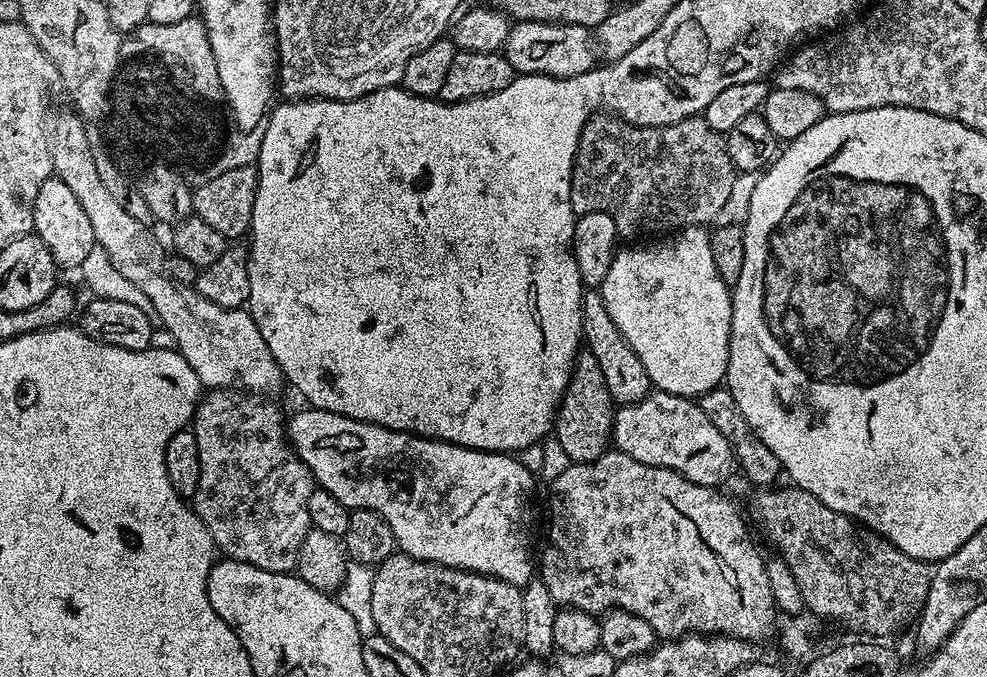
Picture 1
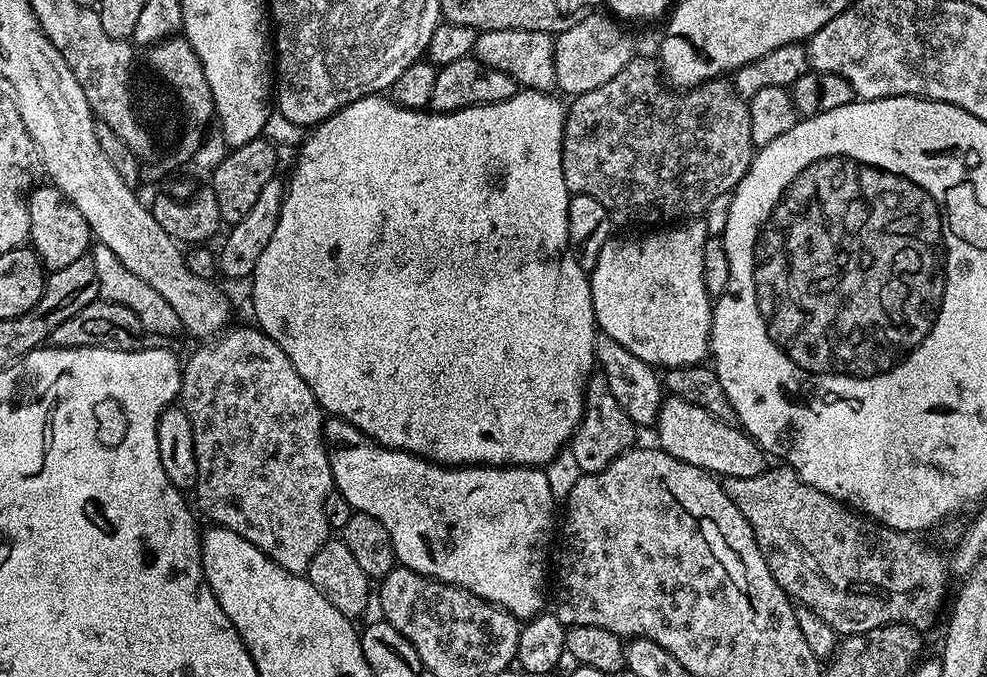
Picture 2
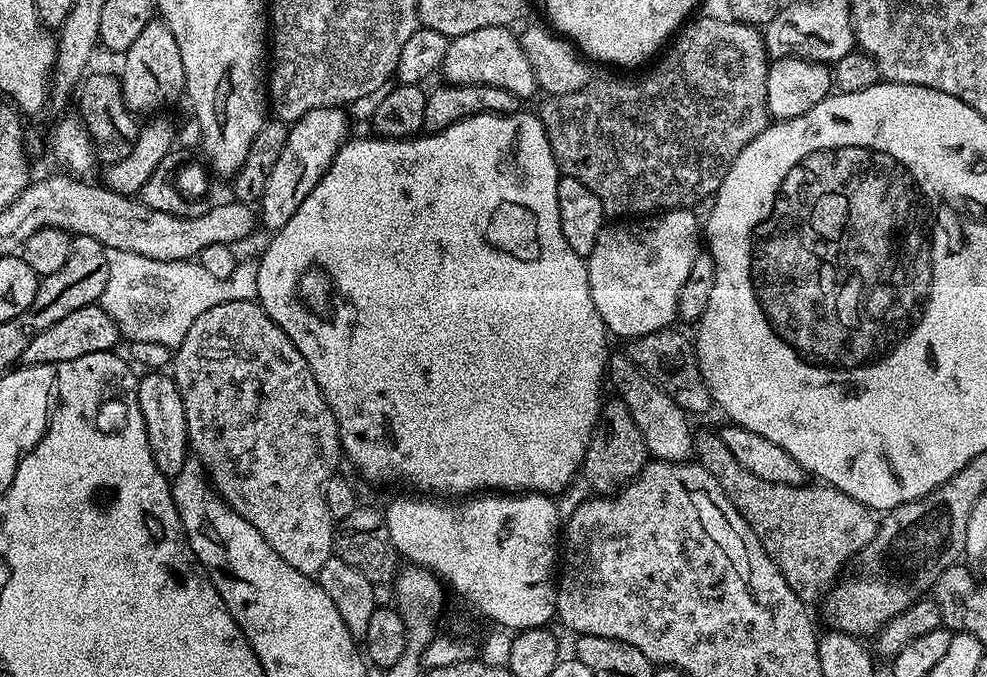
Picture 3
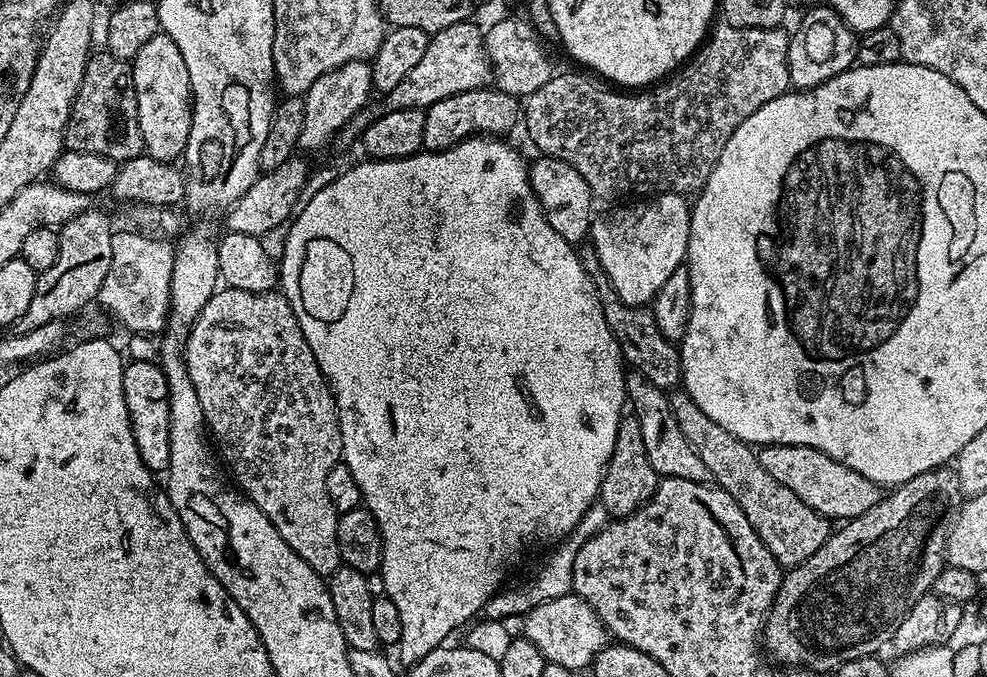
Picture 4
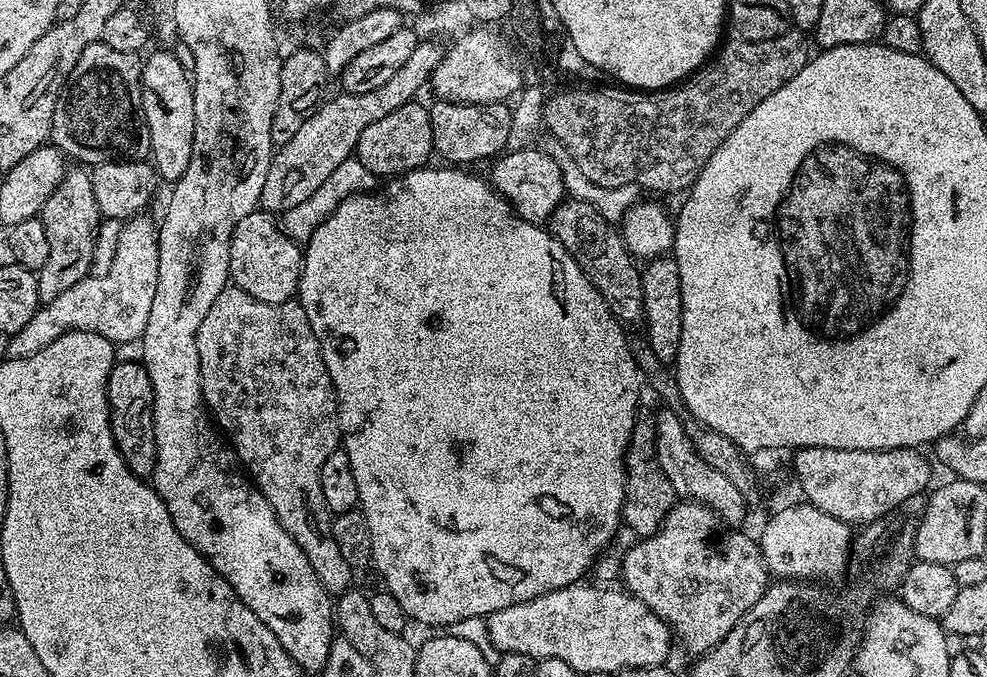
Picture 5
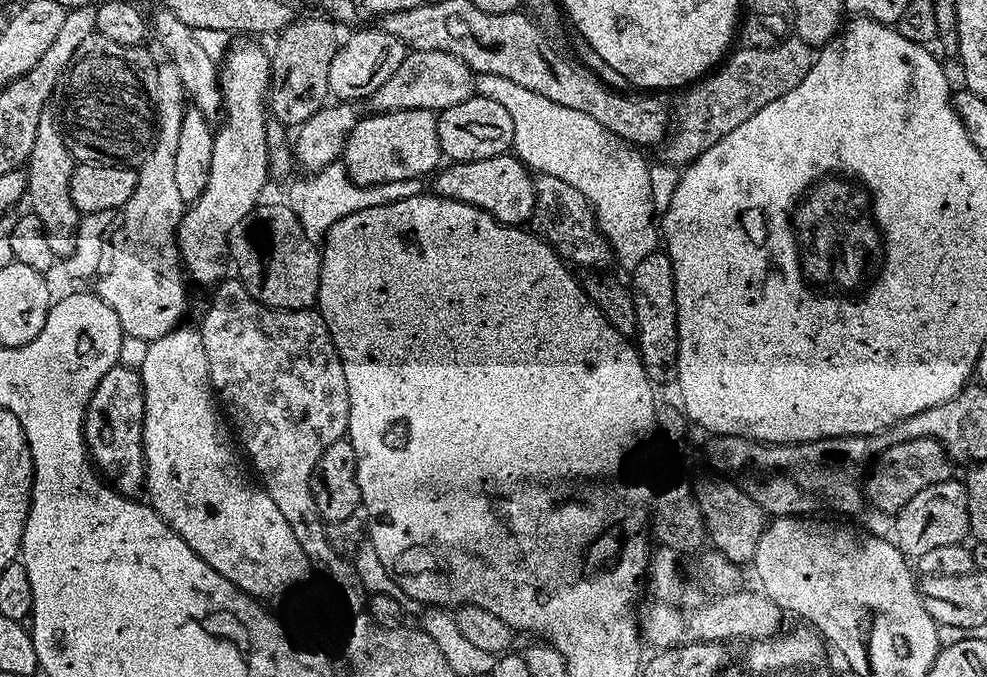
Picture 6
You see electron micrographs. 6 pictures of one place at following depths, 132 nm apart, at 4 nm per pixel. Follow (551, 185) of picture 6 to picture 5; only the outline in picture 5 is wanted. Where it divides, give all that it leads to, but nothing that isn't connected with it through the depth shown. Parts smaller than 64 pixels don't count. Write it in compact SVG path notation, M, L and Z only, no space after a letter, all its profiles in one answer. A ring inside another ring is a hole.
M565 199L556 209L550 221L552 236L578 262L586 278L602 294L606 306L615 314L621 325L629 326L644 319L644 299L642 298L641 269L628 247L624 245L621 229L608 220L590 202Z

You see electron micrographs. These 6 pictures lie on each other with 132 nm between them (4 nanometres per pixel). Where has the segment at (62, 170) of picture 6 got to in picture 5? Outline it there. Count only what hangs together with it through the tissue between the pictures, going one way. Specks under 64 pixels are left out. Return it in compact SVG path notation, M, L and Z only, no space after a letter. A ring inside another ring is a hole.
M72 167L65 171L58 190L46 198L39 215L42 226L46 226L46 239L50 242L50 258L46 258L46 266L40 268L36 278L38 294L44 302L58 298L58 294L85 280L93 271L92 263L98 259L96 237L102 217L98 198L94 198L92 174L87 167Z

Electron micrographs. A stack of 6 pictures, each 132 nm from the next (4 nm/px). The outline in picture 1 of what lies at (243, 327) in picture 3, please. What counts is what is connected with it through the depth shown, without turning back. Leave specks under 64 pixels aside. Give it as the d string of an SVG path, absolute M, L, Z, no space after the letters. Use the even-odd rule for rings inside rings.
M212 390L201 399L190 425L190 430L195 434L198 442L198 462L200 463L200 477L198 478L198 490L194 497L194 510L198 514L198 518L202 518L206 530L210 530L213 545L219 551L221 548L224 551L221 553L227 559L246 562L250 566L258 566L262 570L271 572L291 573L298 562L298 550L302 550L302 542L306 538L306 534L313 529L308 507L310 506L310 494L318 485L312 479L311 470L296 457L295 452L286 443L286 416L280 413L278 405L271 404L268 400L271 399L260 394L249 394L243 390Z

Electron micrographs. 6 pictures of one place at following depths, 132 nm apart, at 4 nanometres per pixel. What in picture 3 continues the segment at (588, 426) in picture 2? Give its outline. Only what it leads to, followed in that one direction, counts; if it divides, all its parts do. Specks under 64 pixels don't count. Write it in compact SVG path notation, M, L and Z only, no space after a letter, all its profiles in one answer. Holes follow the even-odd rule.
M618 398L605 403L600 410L600 423L592 434L592 441L584 455L582 474L590 482L593 493L615 494L621 488L631 484L648 464L650 457L646 438L642 438L642 430L638 430L638 422L634 422L634 414L626 410L626 406Z

